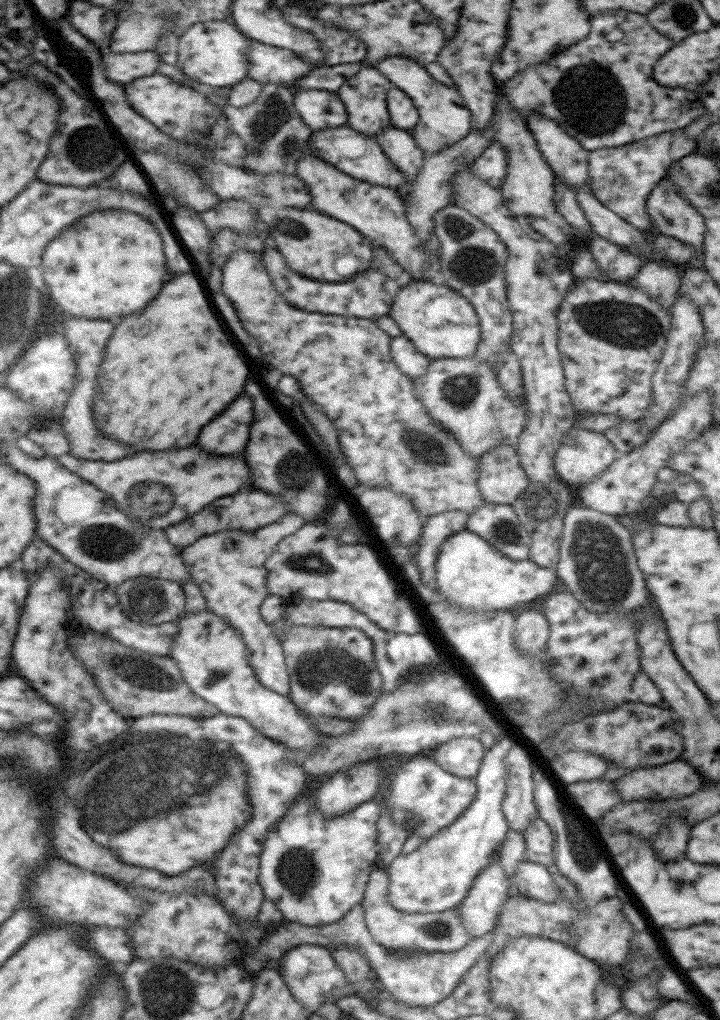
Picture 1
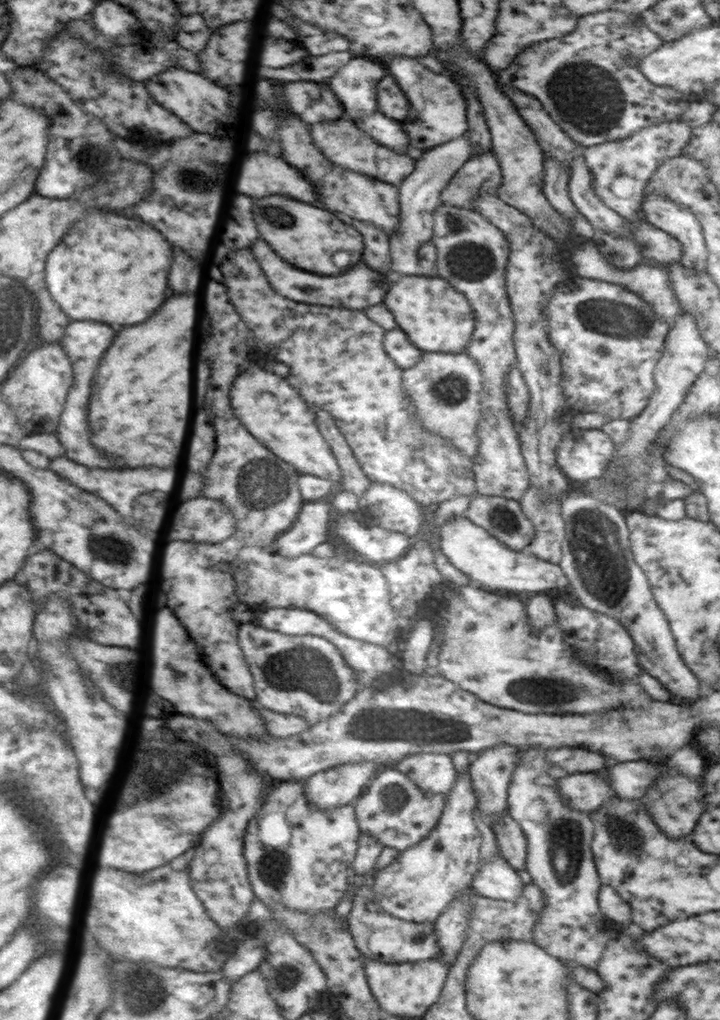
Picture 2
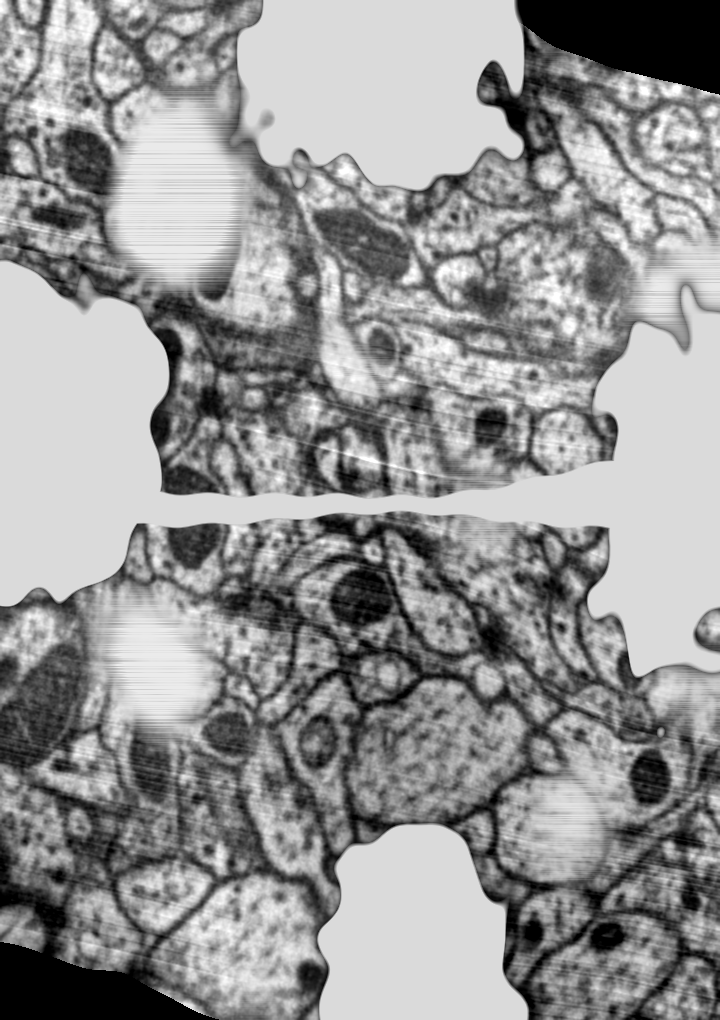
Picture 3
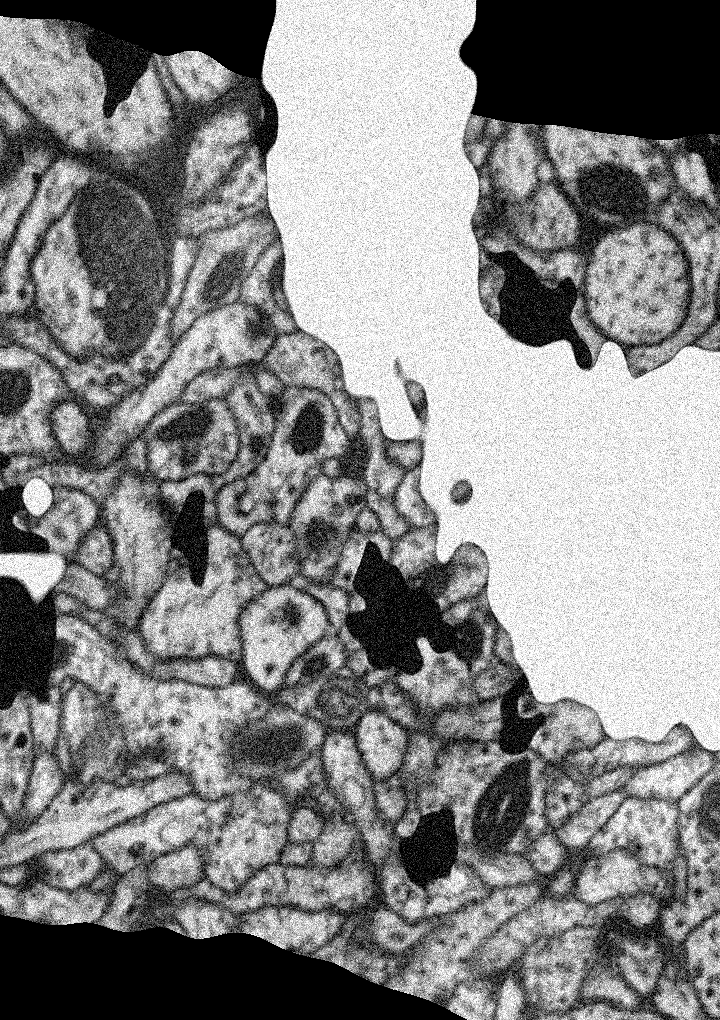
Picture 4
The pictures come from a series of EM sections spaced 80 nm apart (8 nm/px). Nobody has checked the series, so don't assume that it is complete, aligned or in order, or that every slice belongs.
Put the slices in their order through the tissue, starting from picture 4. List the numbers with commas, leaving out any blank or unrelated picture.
4, 1, 2, 3

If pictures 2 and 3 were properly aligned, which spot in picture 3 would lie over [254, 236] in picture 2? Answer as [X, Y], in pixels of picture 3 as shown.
[606, 680]

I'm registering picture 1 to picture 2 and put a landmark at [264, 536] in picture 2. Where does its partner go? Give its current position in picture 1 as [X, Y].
[299, 528]

